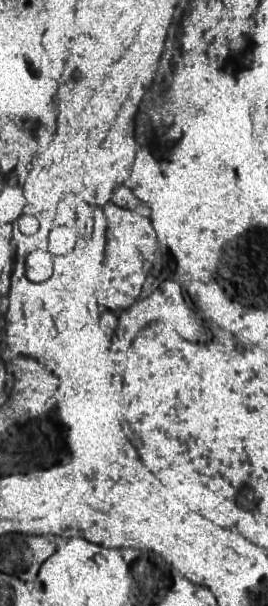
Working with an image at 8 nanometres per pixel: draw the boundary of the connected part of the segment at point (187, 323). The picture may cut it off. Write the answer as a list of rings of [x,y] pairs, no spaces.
[[[166,279],[166,281],[160,285],[158,291],[154,291],[154,293],[152,293],[150,297],[146,297],[146,299],[136,301],[128,311],[124,311],[124,313],[120,315],[120,327],[118,327],[116,333],[114,333],[114,337],[116,337],[116,339],[114,339],[114,345],[120,345],[120,347],[128,349],[128,347],[132,345],[132,341],[136,341],[136,337],[140,335],[140,329],[142,329],[144,325],[152,323],[152,321],[158,321],[158,319],[162,319],[162,321],[174,325],[176,331],[178,331],[184,339],[190,339],[190,341],[208,341],[208,339],[212,339],[212,331],[210,331],[208,327],[204,327],[204,321],[200,319],[200,315],[198,315],[194,309],[188,307],[180,283],[174,281],[174,279]]]

